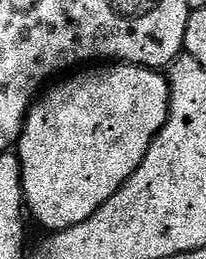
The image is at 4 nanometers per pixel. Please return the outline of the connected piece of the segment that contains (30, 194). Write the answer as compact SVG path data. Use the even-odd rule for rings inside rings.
M111 62L68 75L64 80L67 80L64 84L51 86L56 88L48 87L32 104L23 127L23 137L17 145L17 155L23 167L26 211L30 215L32 212L36 222L48 228L51 234L85 222L85 218L92 216L109 202L109 198L113 198L113 194L117 194L137 166L141 166L155 135L165 126L171 105L168 77L162 71L136 64Z

